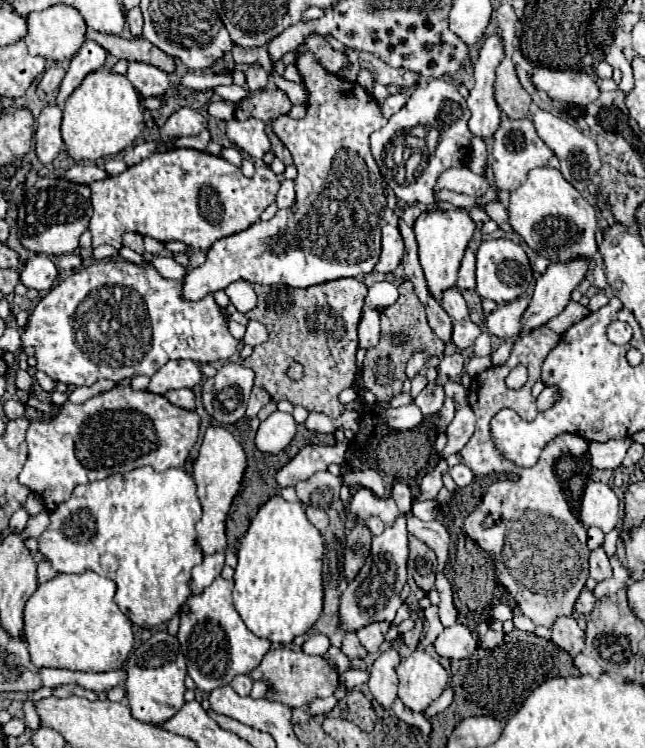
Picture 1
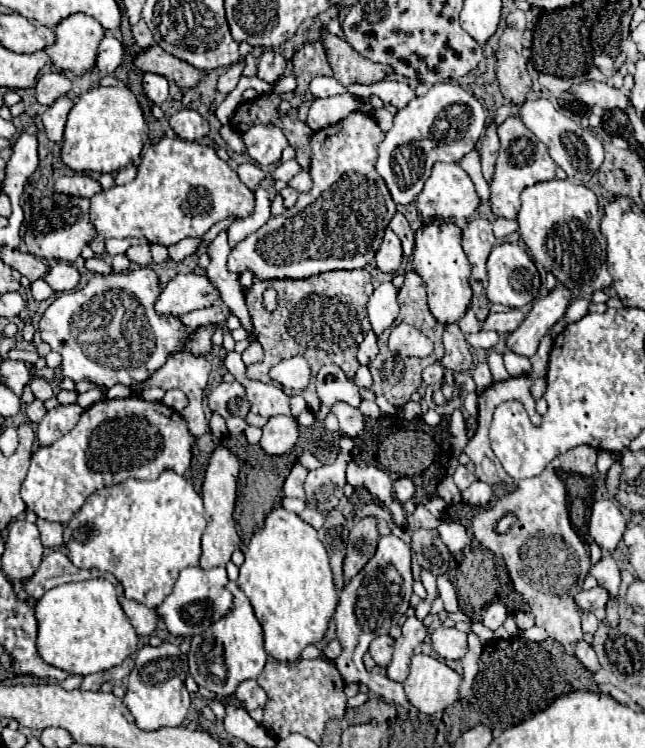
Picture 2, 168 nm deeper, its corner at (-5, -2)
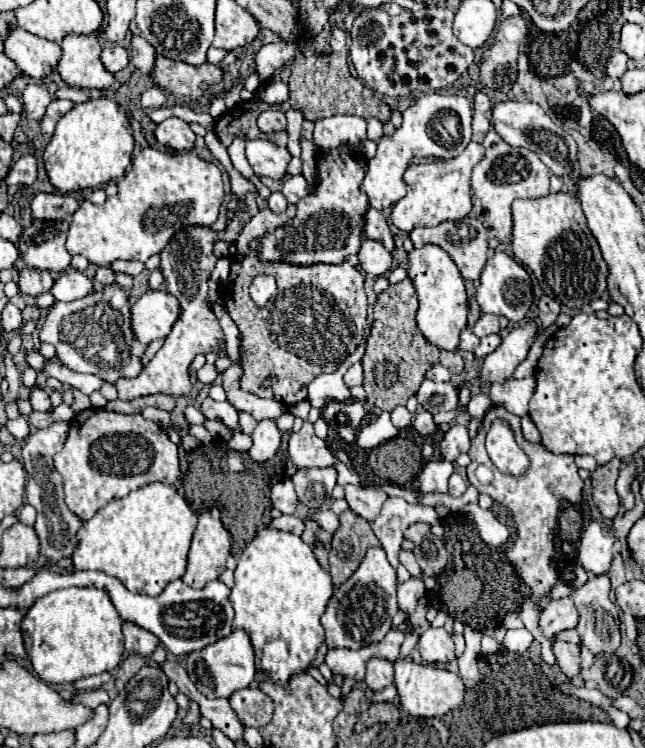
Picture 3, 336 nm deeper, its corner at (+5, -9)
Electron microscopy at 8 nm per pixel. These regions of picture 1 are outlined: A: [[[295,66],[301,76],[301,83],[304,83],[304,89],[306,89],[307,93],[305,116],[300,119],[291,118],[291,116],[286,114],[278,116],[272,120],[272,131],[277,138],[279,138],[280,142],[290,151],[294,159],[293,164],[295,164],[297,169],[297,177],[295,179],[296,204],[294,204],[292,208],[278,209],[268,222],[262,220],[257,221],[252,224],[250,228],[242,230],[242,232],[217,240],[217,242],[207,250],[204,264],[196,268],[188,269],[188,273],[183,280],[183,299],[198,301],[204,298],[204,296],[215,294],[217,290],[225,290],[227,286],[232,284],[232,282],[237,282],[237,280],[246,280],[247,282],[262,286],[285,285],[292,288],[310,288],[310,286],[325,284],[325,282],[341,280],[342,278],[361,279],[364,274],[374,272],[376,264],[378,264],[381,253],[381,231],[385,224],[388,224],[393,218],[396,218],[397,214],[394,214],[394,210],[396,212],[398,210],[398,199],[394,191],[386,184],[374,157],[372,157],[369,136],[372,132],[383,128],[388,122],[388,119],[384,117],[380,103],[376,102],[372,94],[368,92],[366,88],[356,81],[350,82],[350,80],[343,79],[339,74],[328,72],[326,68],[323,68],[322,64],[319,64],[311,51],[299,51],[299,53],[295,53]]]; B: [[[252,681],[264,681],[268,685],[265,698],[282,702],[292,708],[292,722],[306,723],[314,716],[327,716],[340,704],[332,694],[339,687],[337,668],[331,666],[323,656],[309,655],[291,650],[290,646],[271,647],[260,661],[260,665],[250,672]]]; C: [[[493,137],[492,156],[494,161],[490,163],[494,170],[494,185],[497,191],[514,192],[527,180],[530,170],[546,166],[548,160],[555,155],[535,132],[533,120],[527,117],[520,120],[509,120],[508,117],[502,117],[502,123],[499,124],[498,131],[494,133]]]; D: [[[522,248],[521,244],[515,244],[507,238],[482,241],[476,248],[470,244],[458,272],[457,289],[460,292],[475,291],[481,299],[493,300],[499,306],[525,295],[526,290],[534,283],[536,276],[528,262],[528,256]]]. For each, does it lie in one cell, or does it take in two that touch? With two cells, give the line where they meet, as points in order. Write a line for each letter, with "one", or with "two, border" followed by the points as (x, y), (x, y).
A: one
B: two, border (331, 695), (314, 698), (306, 706), (306, 711), (311, 716)
C: one
D: two, border (475, 248), (474, 269), (475, 290)

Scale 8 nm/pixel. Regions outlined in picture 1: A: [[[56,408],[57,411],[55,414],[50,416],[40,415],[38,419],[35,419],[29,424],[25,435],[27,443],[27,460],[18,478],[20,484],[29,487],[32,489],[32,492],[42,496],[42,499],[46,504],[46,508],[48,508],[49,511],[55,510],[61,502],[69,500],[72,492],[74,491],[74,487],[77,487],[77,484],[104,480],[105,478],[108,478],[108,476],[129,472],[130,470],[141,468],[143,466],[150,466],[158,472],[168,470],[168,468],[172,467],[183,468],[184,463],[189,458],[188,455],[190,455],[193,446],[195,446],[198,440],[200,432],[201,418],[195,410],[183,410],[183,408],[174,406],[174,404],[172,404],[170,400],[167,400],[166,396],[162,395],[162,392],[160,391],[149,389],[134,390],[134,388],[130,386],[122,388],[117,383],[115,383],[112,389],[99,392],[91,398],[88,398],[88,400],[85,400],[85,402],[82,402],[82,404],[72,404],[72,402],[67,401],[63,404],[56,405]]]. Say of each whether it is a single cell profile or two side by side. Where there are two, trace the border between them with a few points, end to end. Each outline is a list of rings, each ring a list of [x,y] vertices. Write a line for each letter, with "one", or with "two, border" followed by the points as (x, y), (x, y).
A: one

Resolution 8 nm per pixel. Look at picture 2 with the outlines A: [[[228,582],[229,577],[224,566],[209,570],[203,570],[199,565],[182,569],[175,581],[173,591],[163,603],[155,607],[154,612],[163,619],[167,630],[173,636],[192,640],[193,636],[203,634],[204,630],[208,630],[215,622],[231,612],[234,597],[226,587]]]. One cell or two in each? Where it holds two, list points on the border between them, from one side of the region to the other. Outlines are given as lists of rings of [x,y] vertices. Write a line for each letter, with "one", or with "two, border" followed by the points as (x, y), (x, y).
A: one

